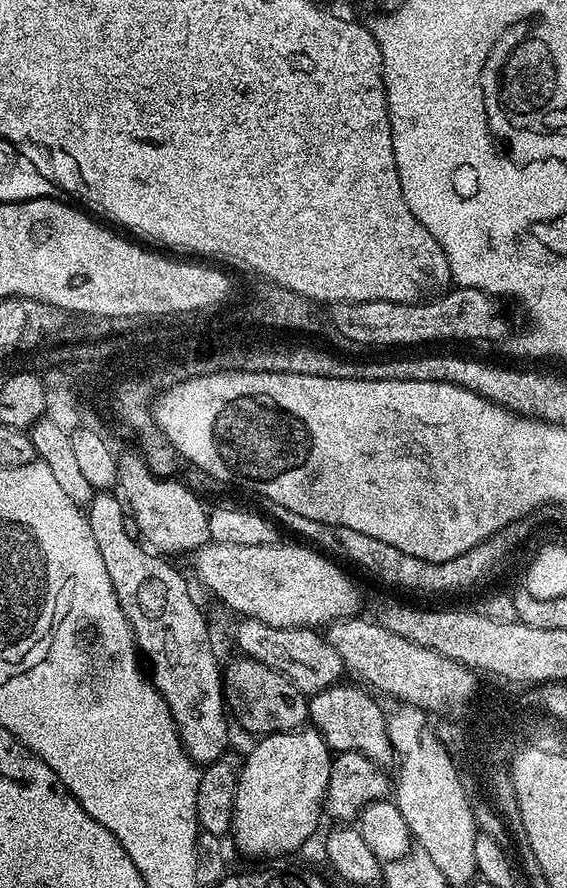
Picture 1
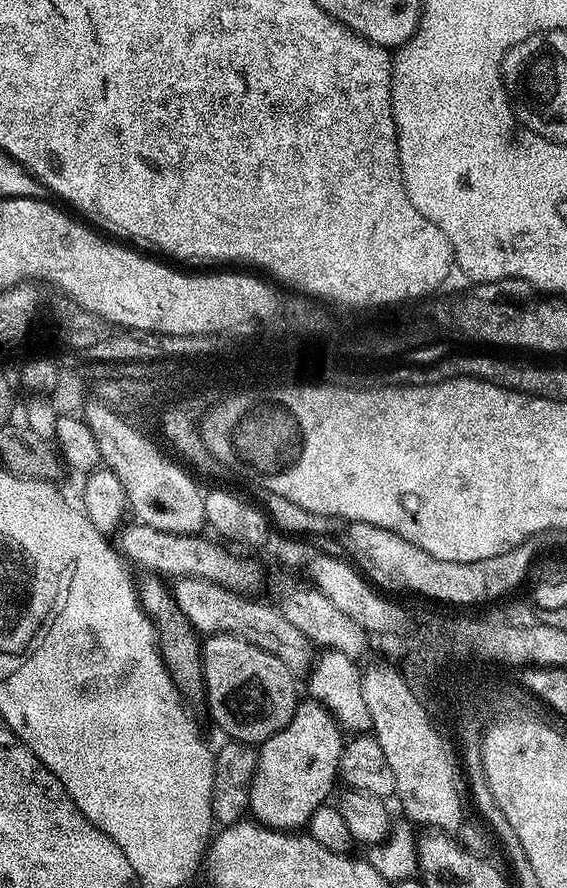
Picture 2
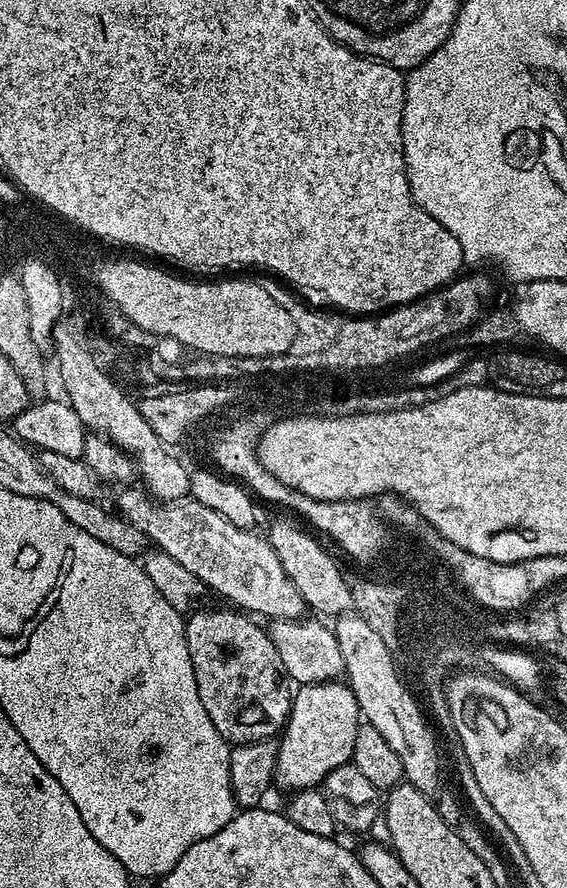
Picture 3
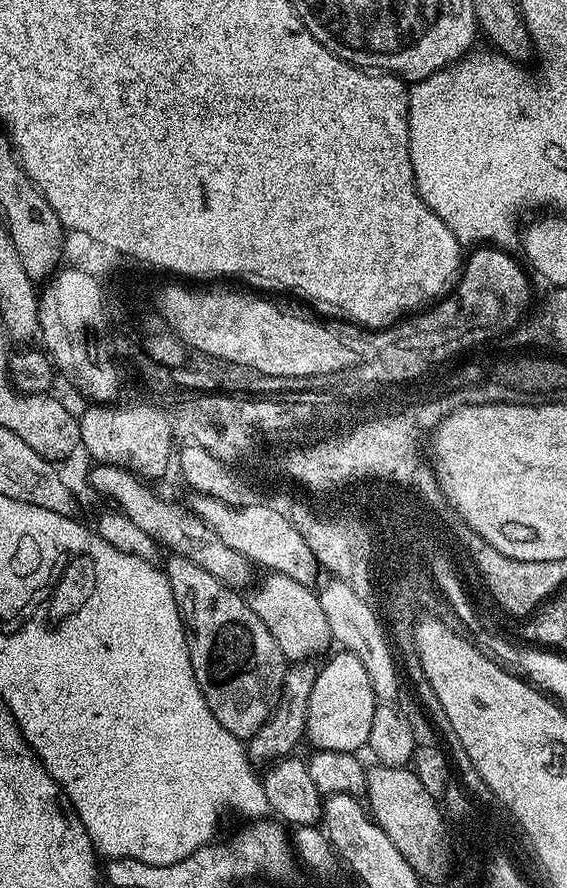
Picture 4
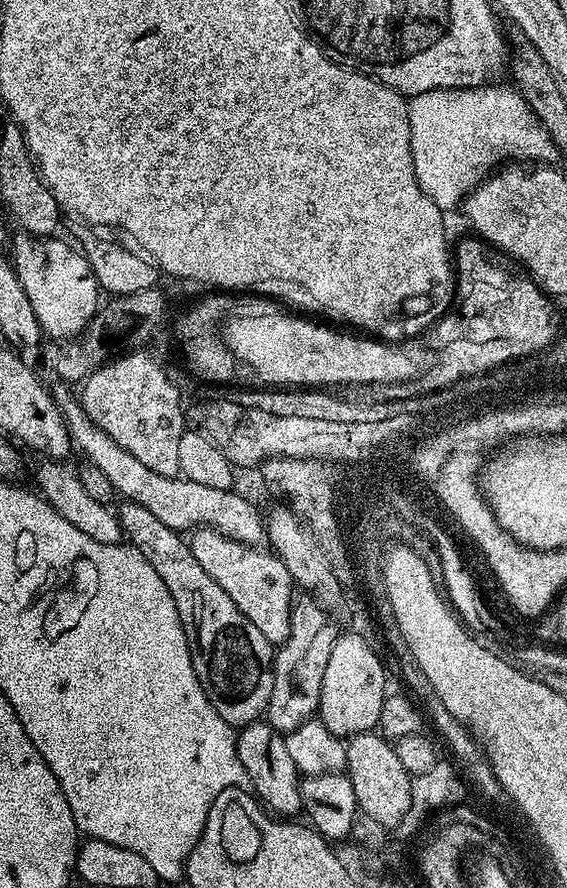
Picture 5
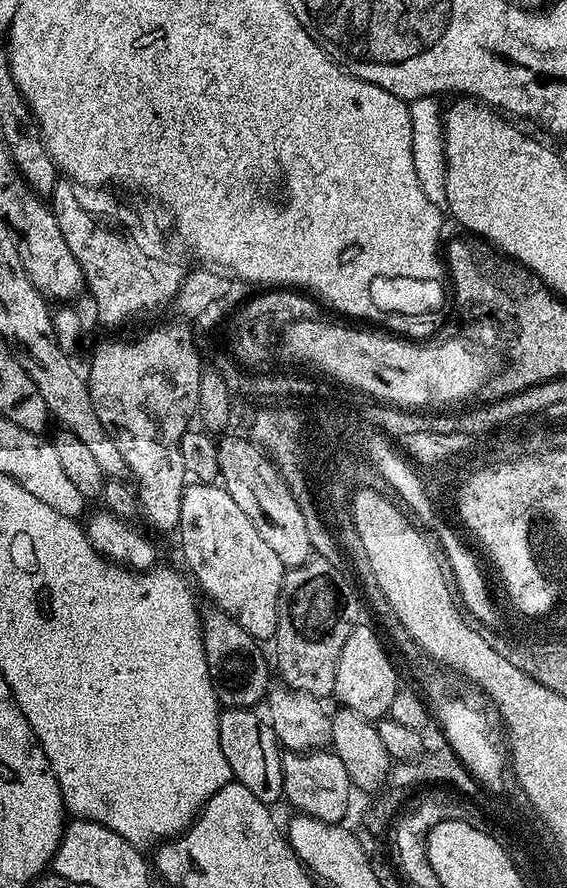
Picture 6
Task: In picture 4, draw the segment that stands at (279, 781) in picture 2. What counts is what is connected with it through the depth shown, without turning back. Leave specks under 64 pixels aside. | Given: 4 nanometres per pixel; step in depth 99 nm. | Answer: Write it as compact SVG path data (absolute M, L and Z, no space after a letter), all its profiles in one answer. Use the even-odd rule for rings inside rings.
M340 650L337 653L337 656L329 655L324 668L322 664L316 673L314 690L310 690L310 704L306 706L304 734L307 743L313 744L313 749L356 754L370 738L370 726L374 726L378 701L362 662L358 662L353 652Z

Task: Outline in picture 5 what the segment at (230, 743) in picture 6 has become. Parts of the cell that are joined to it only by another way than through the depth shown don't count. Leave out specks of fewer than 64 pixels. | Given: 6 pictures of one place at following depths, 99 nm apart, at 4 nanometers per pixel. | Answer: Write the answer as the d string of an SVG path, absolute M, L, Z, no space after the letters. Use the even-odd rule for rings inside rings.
M257 719L239 729L236 737L238 760L248 775L251 791L265 809L271 810L277 817L292 818L295 812L301 811L300 803L300 771L290 759L286 750L284 736L275 732L263 719Z

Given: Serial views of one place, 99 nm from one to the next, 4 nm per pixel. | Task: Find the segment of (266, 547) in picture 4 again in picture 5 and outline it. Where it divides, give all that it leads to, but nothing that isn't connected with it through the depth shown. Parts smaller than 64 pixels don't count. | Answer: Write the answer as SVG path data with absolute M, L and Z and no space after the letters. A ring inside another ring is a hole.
M61 399L59 406L60 413L64 416L66 426L70 430L75 451L77 453L80 451L87 463L98 466L98 470L102 470L102 474L110 481L110 486L114 486L117 497L137 503L138 506L144 506L159 521L172 529L195 530L201 526L207 526L243 544L260 546L265 543L265 517L246 497L239 496L236 490L210 490L210 486L201 486L193 480L158 474L150 470L146 462L138 462L138 458L130 454L130 450L120 448L118 442L114 442L114 438L107 436L84 413L84 407L80 405L79 399Z

